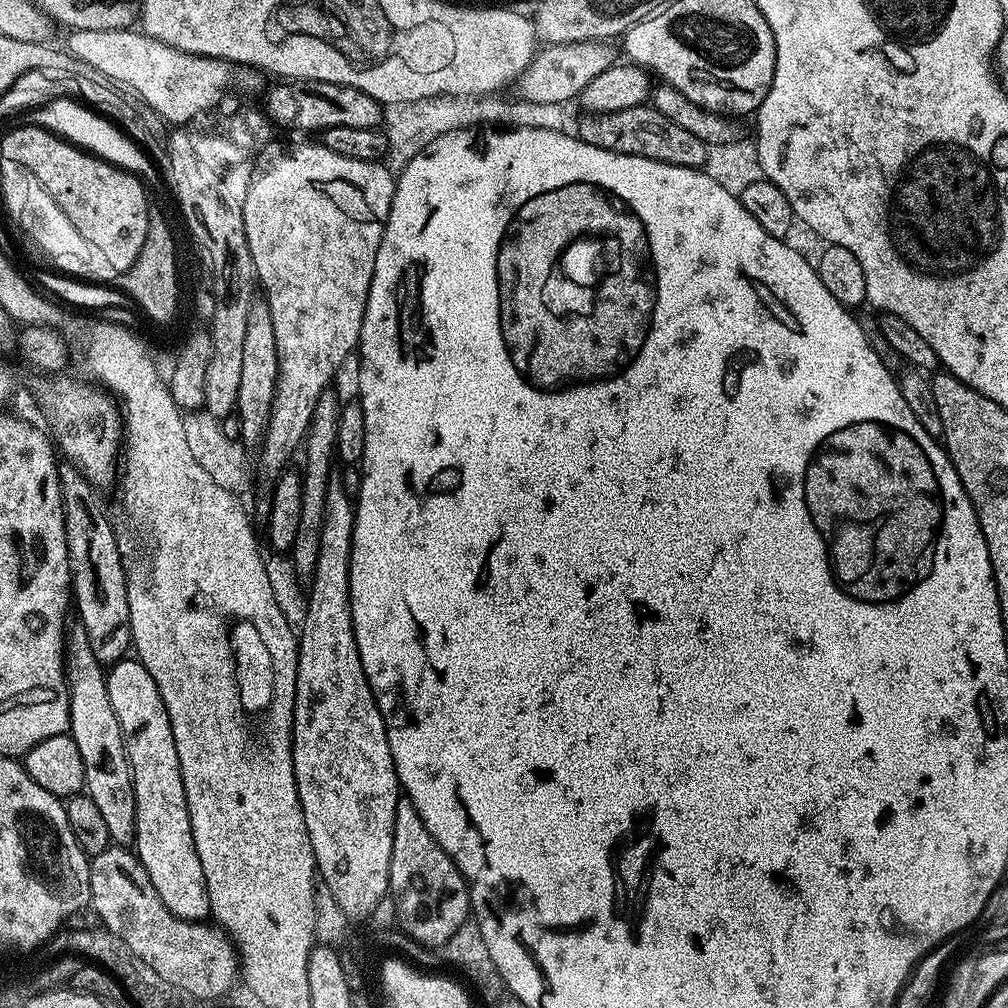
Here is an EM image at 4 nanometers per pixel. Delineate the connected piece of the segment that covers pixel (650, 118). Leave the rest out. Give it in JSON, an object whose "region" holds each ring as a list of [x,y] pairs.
{"region":[[[647,103],[626,110],[588,114],[579,121],[579,125],[580,139],[590,146],[598,146],[618,154],[661,160],[667,164],[687,168],[703,169],[708,162],[710,146],[707,142],[695,134],[690,134],[690,130],[682,130],[682,126],[670,122],[666,114]]]}

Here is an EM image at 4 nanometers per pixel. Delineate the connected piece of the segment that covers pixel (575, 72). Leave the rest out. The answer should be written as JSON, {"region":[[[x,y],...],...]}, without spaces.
{"region":[[[587,40],[577,44],[553,44],[537,51],[527,71],[520,77],[518,84],[527,96],[534,101],[554,102],[567,105],[579,95],[586,82],[594,82],[598,74],[611,68],[618,60],[618,48],[612,42]]]}

